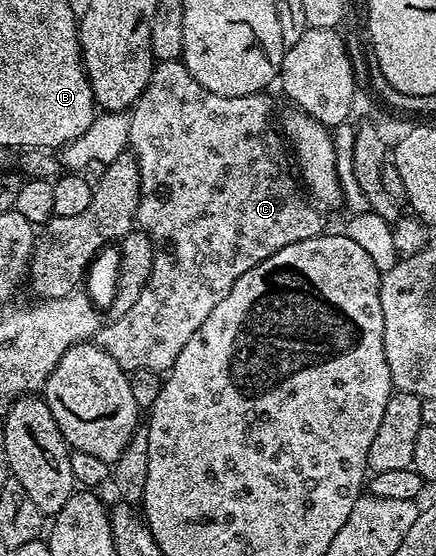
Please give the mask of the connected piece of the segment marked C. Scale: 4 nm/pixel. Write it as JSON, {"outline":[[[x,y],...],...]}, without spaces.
{"outline":[[[159,60],[155,63],[154,73],[146,89],[142,91],[142,97],[134,104],[132,111],[129,113],[130,118],[130,140],[129,151],[138,159],[138,169],[140,170],[141,184],[140,202],[138,203],[138,214],[136,217],[136,224],[141,231],[147,233],[151,240],[154,241],[154,265],[152,266],[152,274],[148,278],[148,286],[144,286],[144,294],[140,294],[140,299],[132,305],[128,314],[124,314],[120,318],[110,320],[103,323],[98,332],[92,337],[93,343],[97,344],[100,350],[104,350],[104,354],[112,354],[112,358],[116,358],[116,362],[125,368],[127,373],[135,372],[141,368],[150,368],[153,372],[161,373],[162,368],[165,370],[173,369],[176,358],[180,358],[180,350],[184,350],[184,346],[188,343],[188,338],[192,338],[192,334],[196,334],[196,330],[200,330],[200,326],[208,319],[208,314],[212,314],[212,310],[216,310],[216,305],[224,298],[228,298],[228,294],[232,290],[232,286],[236,286],[238,279],[244,275],[248,270],[252,270],[252,266],[256,266],[260,262],[264,262],[264,258],[272,258],[272,254],[276,254],[276,250],[284,250],[284,246],[292,246],[292,242],[304,242],[308,238],[316,238],[323,235],[324,228],[322,228],[322,216],[319,205],[304,191],[303,185],[300,183],[299,177],[296,175],[295,169],[292,167],[292,160],[289,155],[282,156],[282,144],[284,148],[284,140],[280,135],[279,129],[270,125],[270,115],[274,112],[274,104],[269,100],[269,95],[257,92],[256,94],[248,94],[240,98],[228,98],[224,94],[212,94],[212,90],[204,90],[204,86],[200,86],[200,82],[196,82],[196,78],[192,78],[192,74],[188,74],[185,64],[181,60]]]}

